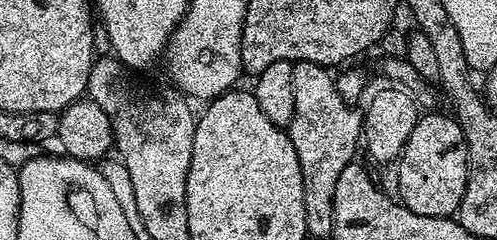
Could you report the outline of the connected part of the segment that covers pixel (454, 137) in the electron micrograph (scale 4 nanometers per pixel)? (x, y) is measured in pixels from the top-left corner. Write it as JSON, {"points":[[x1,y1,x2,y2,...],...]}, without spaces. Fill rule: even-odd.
{"points":[[425,112,418,117,415,128,403,148,397,166,397,190,400,201,419,216,447,218,461,208,463,192,469,175,469,145,456,117]]}

